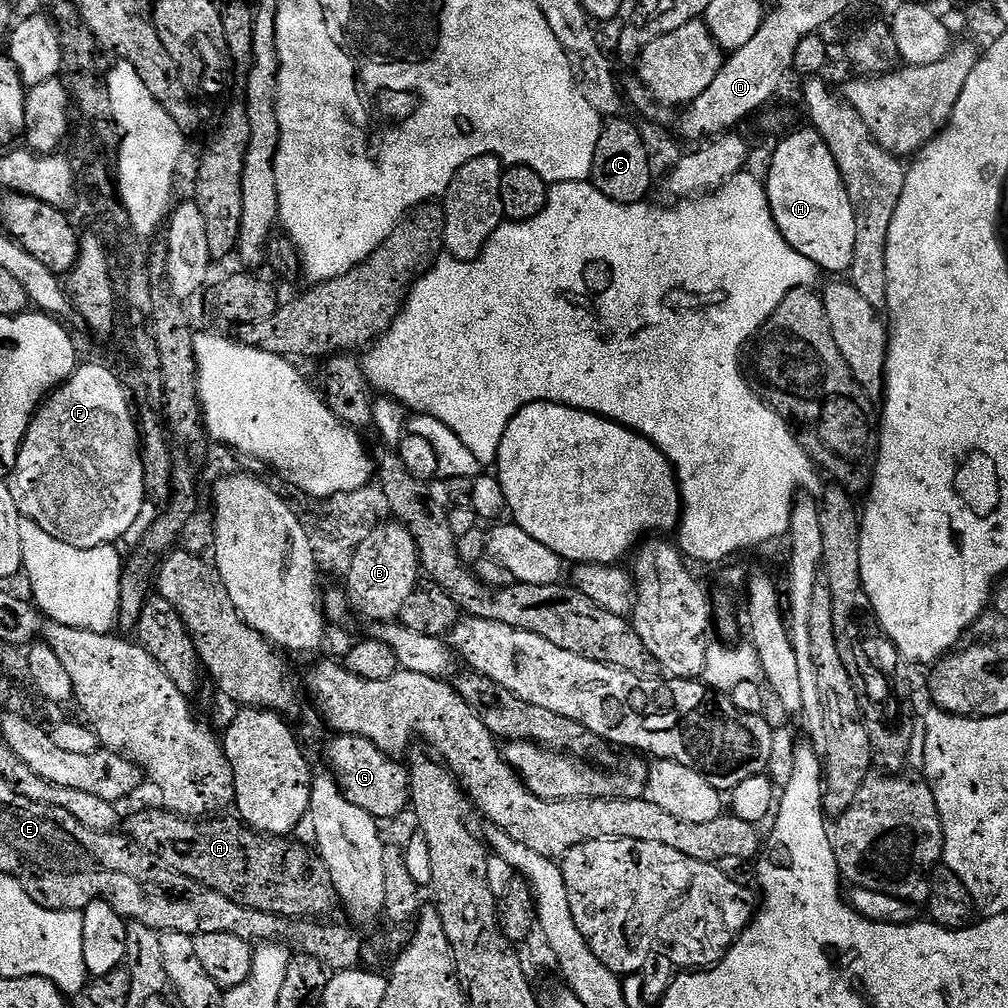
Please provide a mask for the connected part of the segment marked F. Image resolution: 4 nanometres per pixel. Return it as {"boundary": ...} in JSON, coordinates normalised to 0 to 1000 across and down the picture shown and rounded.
{"boundary":[[[80,360],[71,374],[63,378],[55,389],[45,396],[44,400],[36,406],[36,411],[32,415],[32,422],[28,424],[28,430],[24,432],[24,438],[18,450],[18,458],[14,462],[12,471],[7,473],[6,479],[10,490],[14,490],[14,502],[18,502],[21,513],[32,516],[50,534],[58,534],[58,538],[65,538],[74,544],[96,544],[102,540],[115,540],[130,526],[135,520],[135,515],[139,512],[139,507],[145,501],[143,491],[143,467],[141,466],[141,438],[139,429],[135,426],[135,415],[132,402],[129,400],[128,390],[125,388],[120,374],[114,373],[103,361],[83,361]]]}

